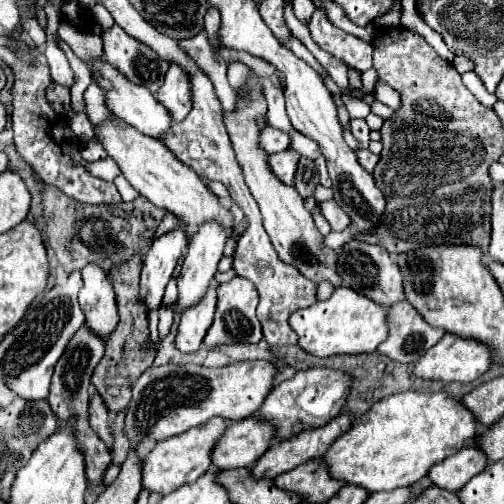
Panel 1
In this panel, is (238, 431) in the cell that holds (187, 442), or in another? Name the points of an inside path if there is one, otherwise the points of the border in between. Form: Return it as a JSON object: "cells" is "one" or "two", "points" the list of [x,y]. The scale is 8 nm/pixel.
{"cells":"two","points":[[212,469],[212,460],[209,454],[212,454],[217,438],[220,438],[225,426],[228,426],[229,422]]}

